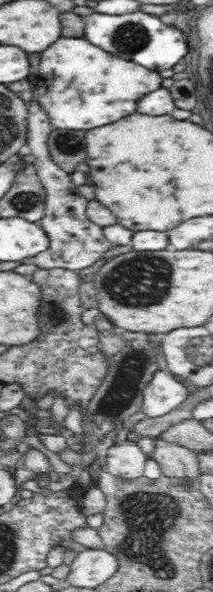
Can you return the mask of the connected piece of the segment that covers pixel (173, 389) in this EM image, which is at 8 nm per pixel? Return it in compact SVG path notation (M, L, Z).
M158 371L143 392L140 411L145 418L165 416L186 400L189 391L183 383L174 379L172 372Z

